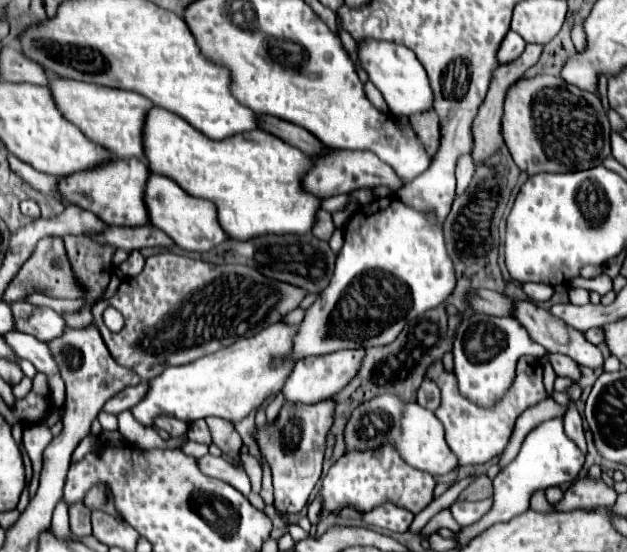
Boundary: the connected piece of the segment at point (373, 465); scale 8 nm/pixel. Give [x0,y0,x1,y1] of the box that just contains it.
[318,445,436,515]

